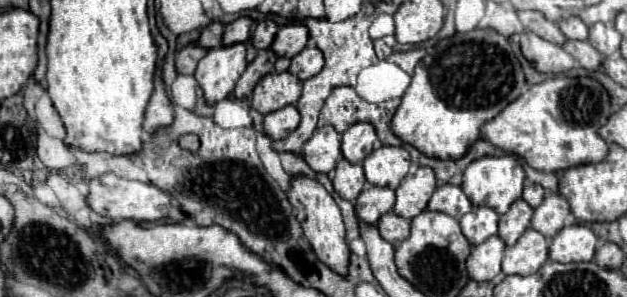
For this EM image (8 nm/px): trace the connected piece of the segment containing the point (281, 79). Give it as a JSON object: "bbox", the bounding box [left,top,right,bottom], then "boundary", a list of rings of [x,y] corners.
{"bbox":[251,72,301,114],"boundary":[[[271,72],[259,80],[253,90],[251,106],[261,112],[269,114],[287,104],[295,104],[301,98],[301,82],[291,72]]]}

